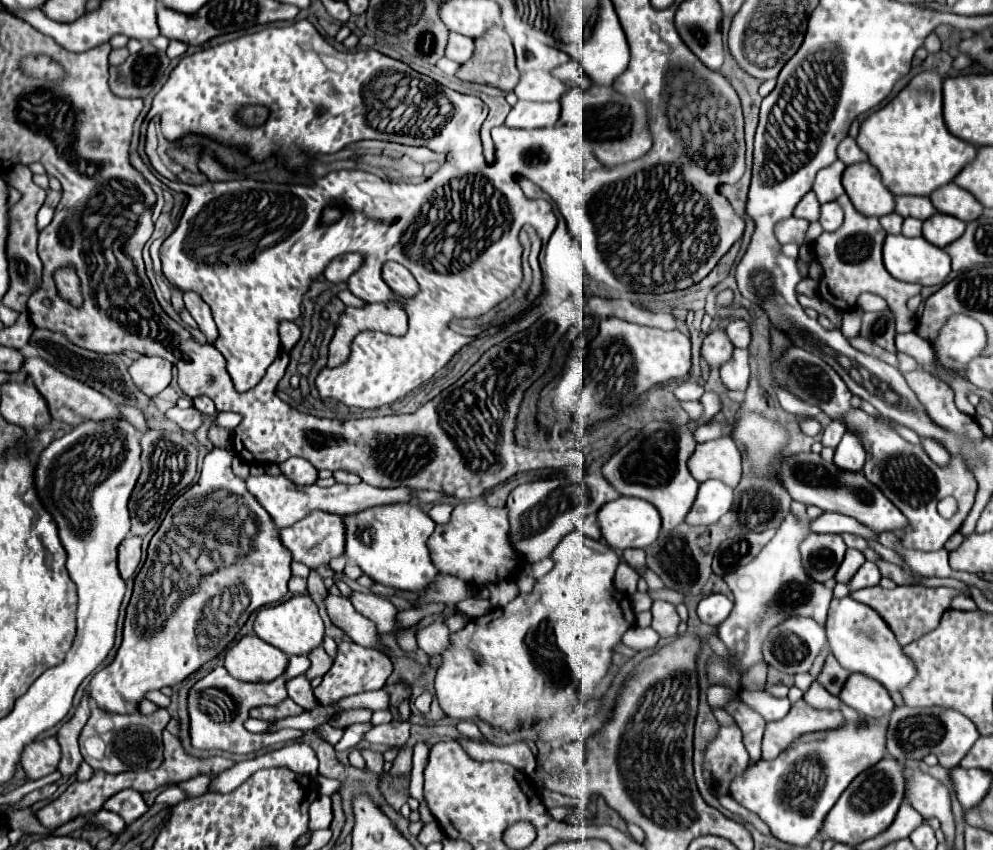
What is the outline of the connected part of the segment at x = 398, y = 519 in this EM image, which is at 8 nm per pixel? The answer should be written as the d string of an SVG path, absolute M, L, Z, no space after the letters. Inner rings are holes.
M393 503L345 515L345 555L373 581L421 593L437 575L425 541L435 529L433 519L415 503Z

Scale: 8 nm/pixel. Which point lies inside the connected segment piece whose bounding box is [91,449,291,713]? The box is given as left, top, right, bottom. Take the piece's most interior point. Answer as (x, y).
(176, 592)

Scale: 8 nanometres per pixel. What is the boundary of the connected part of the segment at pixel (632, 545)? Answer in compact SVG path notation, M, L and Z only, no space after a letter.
M619 497L615 501L605 503L597 513L597 519L599 519L599 529L603 539L613 549L645 549L657 539L661 529L661 517L657 509L651 503L635 497Z

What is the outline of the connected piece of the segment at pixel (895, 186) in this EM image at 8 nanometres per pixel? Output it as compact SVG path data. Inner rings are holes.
M927 69L917 73L883 109L871 113L859 127L857 145L867 153L869 163L875 165L881 173L883 185L893 195L931 195L937 187L947 185L955 175L977 155L977 147L951 135L943 123L943 97L941 97L943 79L937 71Z

